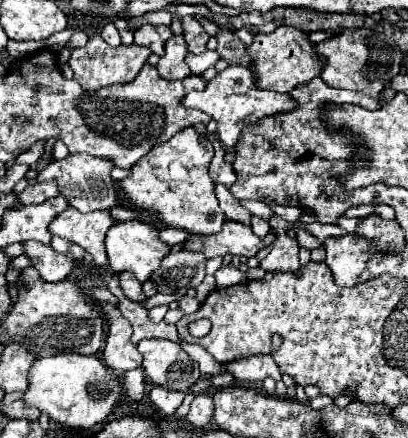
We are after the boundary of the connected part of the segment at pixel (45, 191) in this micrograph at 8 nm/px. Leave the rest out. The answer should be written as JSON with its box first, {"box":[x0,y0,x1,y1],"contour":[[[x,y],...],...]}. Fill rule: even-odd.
{"box":[17,181,59,205],"contour":[[[45,181],[45,183],[37,183],[37,185],[33,185],[33,187],[27,187],[21,195],[17,195],[19,197],[19,201],[21,203],[25,203],[25,205],[37,205],[37,203],[43,203],[43,201],[47,201],[47,199],[51,199],[51,197],[57,197],[59,195],[59,187],[55,185],[55,181]]]}

